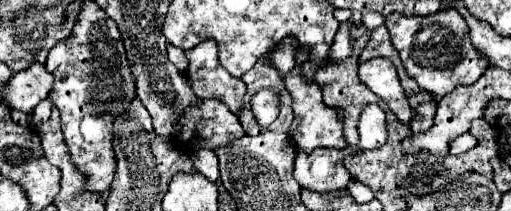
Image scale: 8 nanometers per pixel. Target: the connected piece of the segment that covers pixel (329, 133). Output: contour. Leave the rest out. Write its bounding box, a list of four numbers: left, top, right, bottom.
[285,68,345,152]

